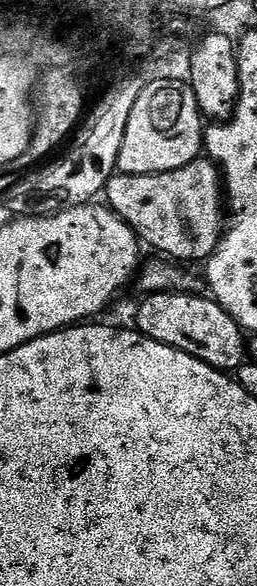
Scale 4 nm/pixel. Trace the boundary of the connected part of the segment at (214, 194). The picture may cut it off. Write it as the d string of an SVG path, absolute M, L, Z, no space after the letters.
M199 158L188 166L180 166L180 170L168 170L160 174L145 176L118 172L107 182L104 200L137 234L143 245L151 244L158 251L155 253L171 261L205 262L222 240L224 185L218 165L209 158Z

